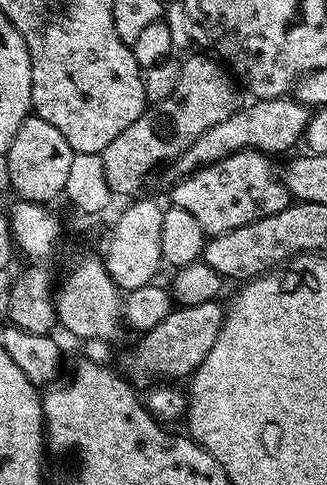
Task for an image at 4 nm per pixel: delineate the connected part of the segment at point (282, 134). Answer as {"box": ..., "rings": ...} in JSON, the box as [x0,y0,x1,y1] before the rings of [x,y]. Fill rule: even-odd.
{"box":[170,97,310,177],"rings":[[[281,97],[279,99],[257,99],[241,106],[226,121],[221,121],[210,129],[206,129],[189,148],[176,157],[170,169],[173,176],[183,177],[199,167],[210,165],[222,157],[230,157],[230,153],[239,151],[263,151],[269,157],[277,157],[283,151],[288,151],[296,142],[305,138],[308,130],[310,109],[300,103],[295,97]]]}

